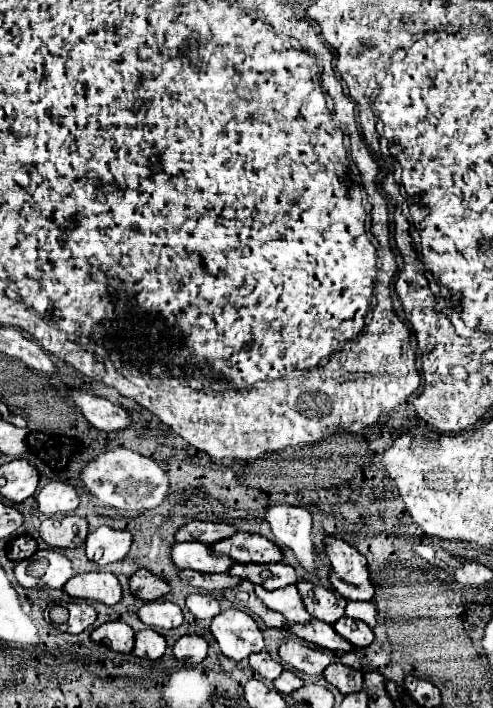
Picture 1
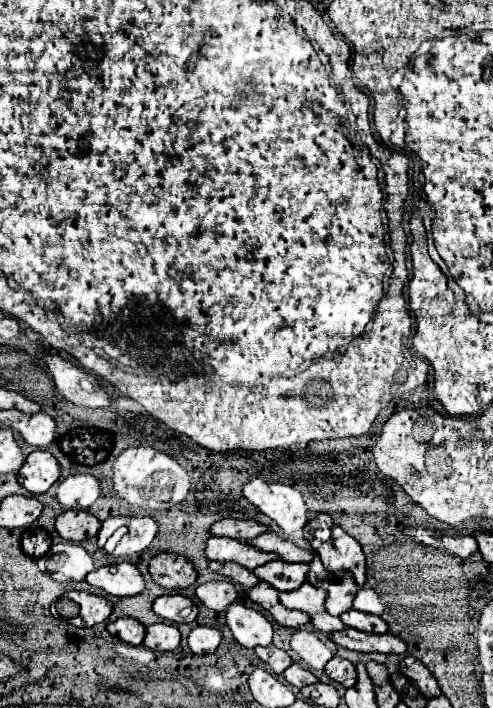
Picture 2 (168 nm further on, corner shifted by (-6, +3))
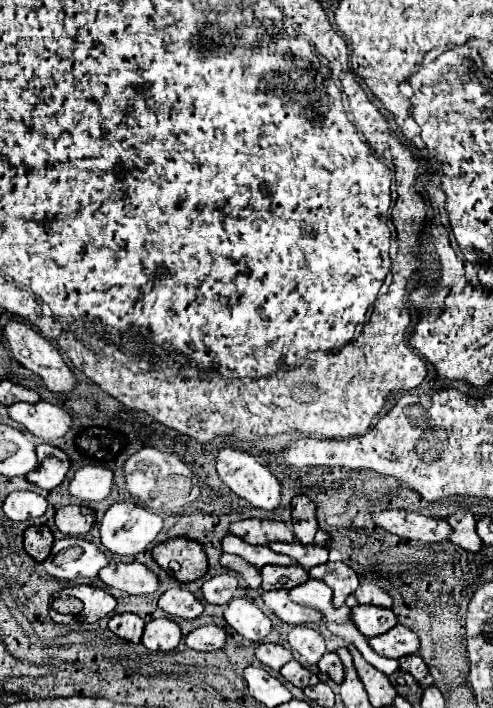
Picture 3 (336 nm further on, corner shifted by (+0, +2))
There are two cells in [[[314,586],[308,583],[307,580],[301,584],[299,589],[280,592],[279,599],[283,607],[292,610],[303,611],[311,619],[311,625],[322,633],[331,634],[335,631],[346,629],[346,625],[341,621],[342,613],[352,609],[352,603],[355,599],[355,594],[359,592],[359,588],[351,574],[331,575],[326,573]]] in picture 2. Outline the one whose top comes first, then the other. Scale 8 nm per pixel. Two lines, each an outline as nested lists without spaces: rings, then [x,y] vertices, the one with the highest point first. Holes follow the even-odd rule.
[[[326,573],[316,583],[317,588],[326,592],[325,608],[330,615],[341,616],[352,609],[355,594],[359,588],[351,574],[331,575]]]
[[[308,583],[301,584],[299,589],[280,592],[279,599],[283,607],[303,611],[311,619],[311,625],[322,633],[331,634],[346,629],[340,616],[328,614],[325,608],[326,592]]]

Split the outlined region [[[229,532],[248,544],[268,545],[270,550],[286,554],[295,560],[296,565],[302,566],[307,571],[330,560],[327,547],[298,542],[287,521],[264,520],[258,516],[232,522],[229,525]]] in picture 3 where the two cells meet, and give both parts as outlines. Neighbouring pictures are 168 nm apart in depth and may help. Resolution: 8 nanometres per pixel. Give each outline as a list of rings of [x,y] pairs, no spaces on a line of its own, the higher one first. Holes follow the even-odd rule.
[[[259,516],[232,522],[229,525],[229,532],[254,545],[268,545],[273,542],[291,543],[296,540],[295,533],[291,525],[287,525],[287,521],[264,520]]]
[[[297,540],[291,543],[273,542],[268,544],[270,550],[279,554],[286,554],[295,560],[296,565],[304,570],[310,570],[313,566],[326,564],[330,560],[329,550],[318,544],[301,544]]]

